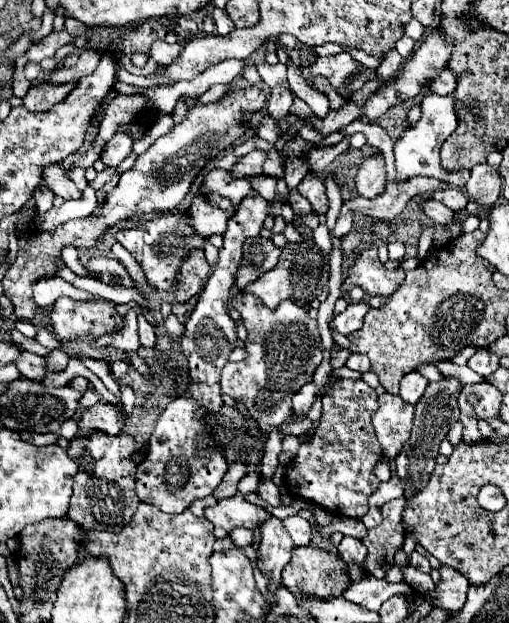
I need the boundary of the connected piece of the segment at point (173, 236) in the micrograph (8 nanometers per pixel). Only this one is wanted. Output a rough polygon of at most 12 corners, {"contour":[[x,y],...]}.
{"contour":[[187,215],[117,233],[147,281],[171,291],[179,265],[203,237]]}

